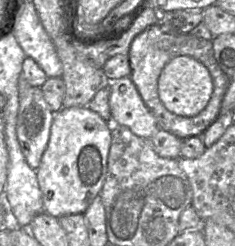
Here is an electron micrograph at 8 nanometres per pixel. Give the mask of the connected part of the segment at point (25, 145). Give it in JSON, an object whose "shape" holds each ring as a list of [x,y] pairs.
{"shape":[[[31,86],[19,97],[17,138],[27,164],[34,170],[38,169],[47,147],[53,118],[41,87]]]}

